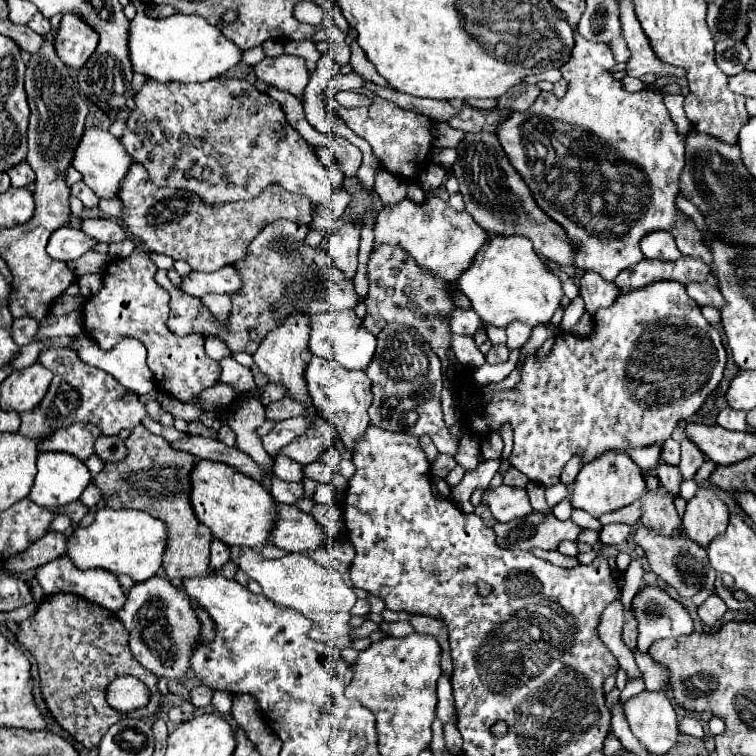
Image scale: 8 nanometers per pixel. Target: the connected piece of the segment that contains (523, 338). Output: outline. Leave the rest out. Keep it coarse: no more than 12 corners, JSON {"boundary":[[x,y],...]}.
{"boundary":[[513,322],[505,328],[507,348],[517,350],[531,334],[529,326]]}

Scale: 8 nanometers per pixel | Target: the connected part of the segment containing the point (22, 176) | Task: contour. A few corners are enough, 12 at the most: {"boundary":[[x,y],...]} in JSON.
{"boundary":[[27,162],[7,170],[11,186],[29,186],[35,174]]}

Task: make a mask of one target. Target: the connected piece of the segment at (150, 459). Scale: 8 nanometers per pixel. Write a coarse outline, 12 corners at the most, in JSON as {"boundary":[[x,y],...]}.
{"boundary":[[143,424],[127,458],[93,478],[107,506],[163,520],[169,578],[215,574],[193,514],[201,458]]}

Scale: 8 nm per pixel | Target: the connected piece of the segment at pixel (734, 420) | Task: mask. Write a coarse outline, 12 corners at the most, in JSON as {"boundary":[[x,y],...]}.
{"boundary":[[725,408],[717,416],[717,424],[745,432],[747,412]]}

